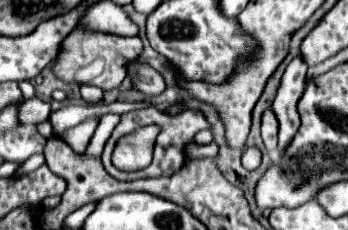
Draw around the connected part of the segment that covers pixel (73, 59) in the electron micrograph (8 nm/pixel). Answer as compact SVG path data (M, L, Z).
M74 29L62 43L58 57L52 65L52 73L60 77L64 83L88 84L100 87L102 91L112 91L122 85L126 77L126 63L138 59L142 53L140 37L120 37L98 31Z

